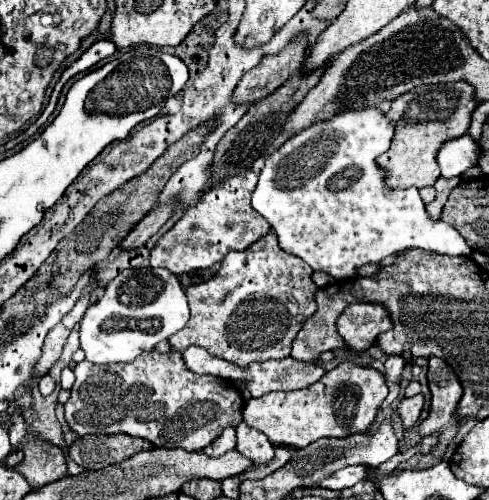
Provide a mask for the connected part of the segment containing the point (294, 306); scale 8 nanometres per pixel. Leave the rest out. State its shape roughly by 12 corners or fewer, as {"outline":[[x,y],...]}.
{"outline":[[273,230],[185,290],[171,350],[287,358],[317,310],[307,262]]}

